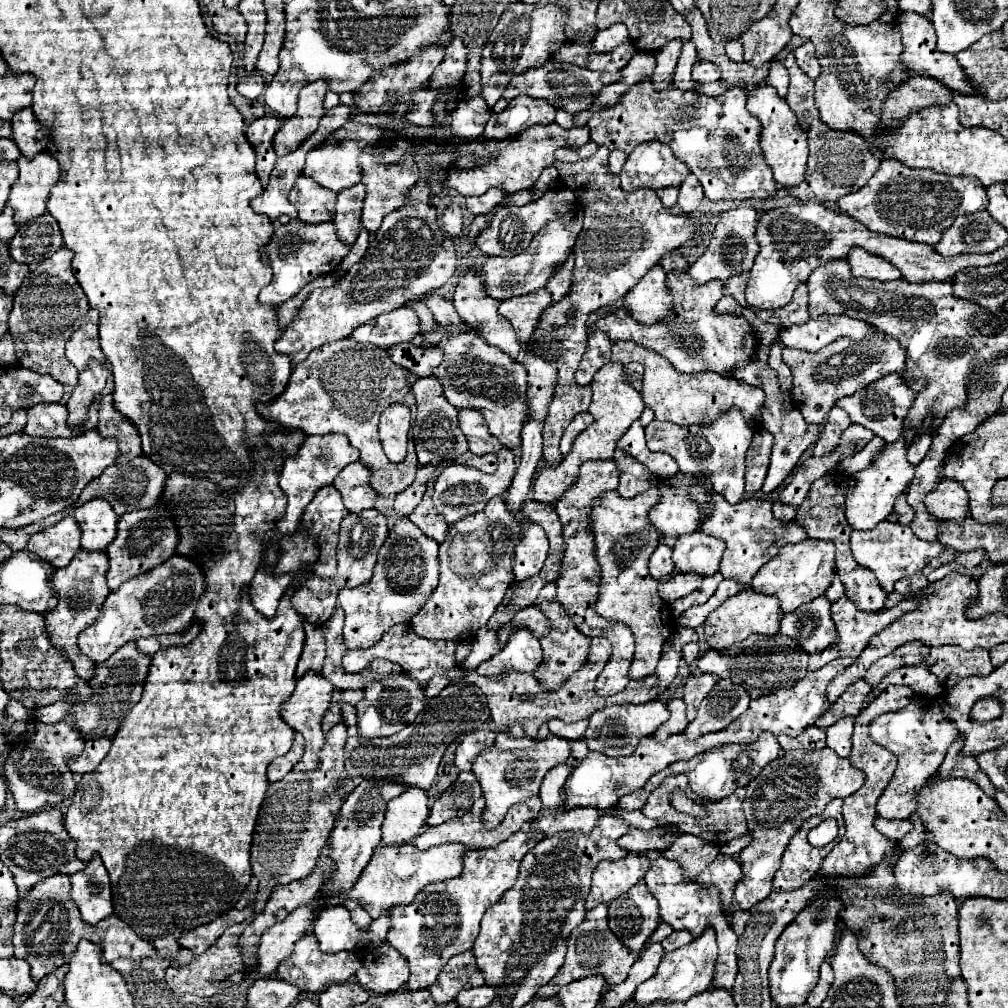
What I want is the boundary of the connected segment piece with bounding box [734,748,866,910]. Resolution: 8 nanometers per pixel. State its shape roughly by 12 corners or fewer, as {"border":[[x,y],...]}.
{"border":[[830,748],[788,752],[746,786],[752,842],[734,894],[772,892],[802,822],[864,786]]}

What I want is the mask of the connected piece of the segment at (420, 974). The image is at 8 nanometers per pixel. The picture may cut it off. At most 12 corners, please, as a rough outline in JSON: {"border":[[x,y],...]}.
{"border":[[520,828],[390,912],[410,990],[472,948],[534,848]]}

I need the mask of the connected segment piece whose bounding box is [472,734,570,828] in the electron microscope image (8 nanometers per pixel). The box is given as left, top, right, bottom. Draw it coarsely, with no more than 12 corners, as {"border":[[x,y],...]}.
{"border":[[568,740],[532,748],[482,750],[472,762],[484,826],[538,796],[544,774],[566,762]]}

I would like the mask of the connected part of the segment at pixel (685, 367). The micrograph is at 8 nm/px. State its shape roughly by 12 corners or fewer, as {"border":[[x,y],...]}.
{"border":[[668,272],[672,316],[626,308],[590,332],[632,340],[678,372],[728,372],[756,350],[744,318],[712,314],[722,282]]}

